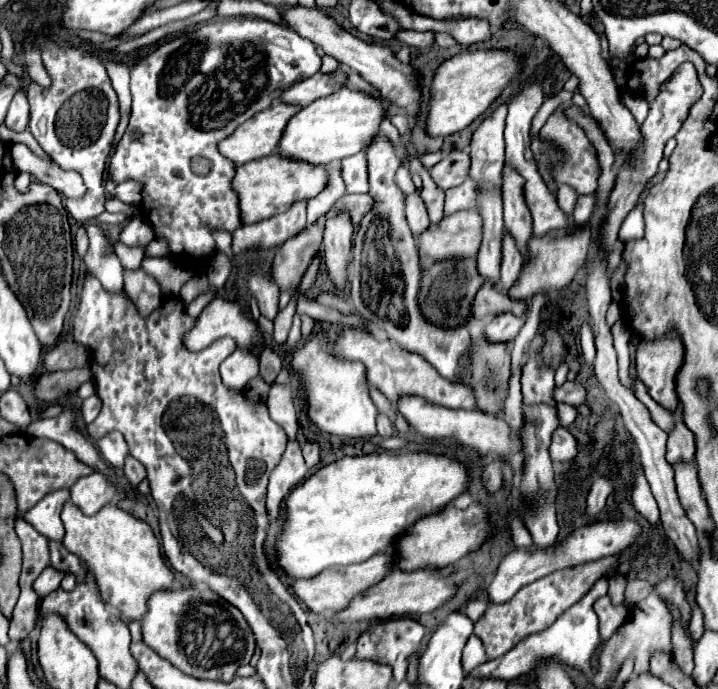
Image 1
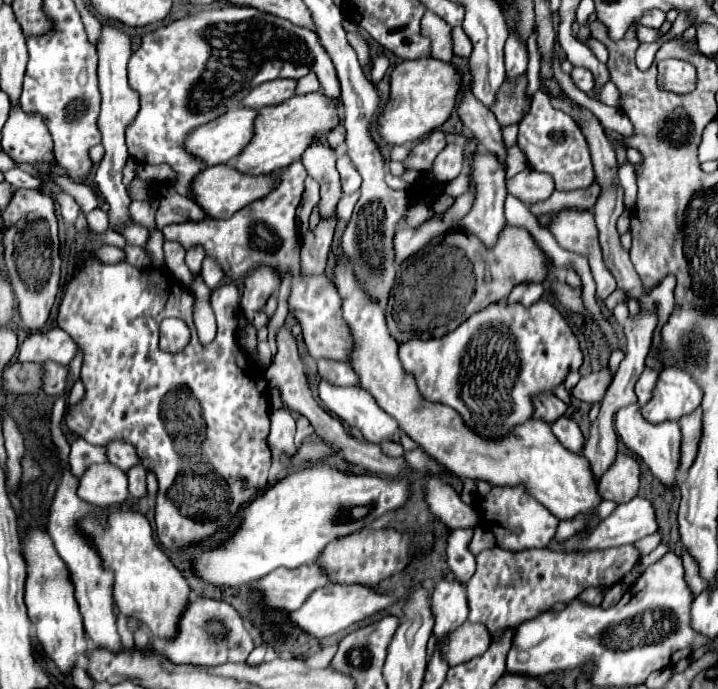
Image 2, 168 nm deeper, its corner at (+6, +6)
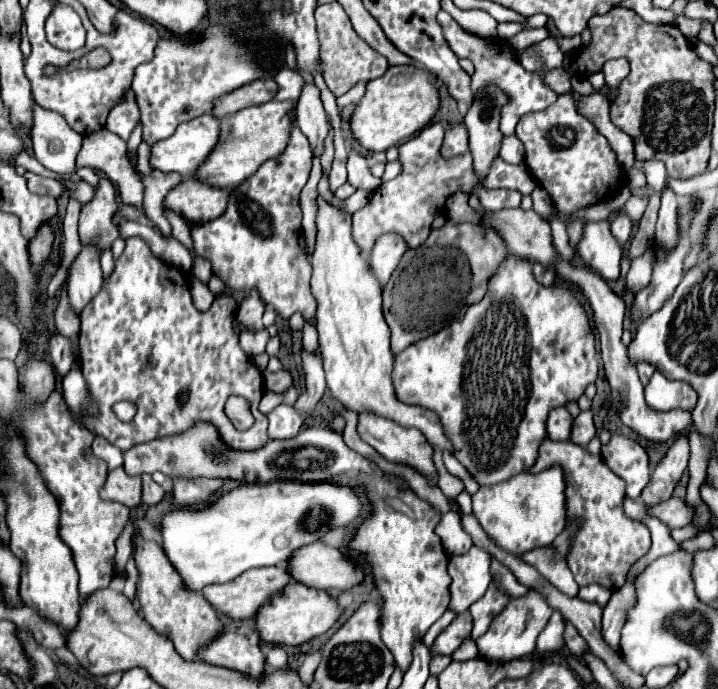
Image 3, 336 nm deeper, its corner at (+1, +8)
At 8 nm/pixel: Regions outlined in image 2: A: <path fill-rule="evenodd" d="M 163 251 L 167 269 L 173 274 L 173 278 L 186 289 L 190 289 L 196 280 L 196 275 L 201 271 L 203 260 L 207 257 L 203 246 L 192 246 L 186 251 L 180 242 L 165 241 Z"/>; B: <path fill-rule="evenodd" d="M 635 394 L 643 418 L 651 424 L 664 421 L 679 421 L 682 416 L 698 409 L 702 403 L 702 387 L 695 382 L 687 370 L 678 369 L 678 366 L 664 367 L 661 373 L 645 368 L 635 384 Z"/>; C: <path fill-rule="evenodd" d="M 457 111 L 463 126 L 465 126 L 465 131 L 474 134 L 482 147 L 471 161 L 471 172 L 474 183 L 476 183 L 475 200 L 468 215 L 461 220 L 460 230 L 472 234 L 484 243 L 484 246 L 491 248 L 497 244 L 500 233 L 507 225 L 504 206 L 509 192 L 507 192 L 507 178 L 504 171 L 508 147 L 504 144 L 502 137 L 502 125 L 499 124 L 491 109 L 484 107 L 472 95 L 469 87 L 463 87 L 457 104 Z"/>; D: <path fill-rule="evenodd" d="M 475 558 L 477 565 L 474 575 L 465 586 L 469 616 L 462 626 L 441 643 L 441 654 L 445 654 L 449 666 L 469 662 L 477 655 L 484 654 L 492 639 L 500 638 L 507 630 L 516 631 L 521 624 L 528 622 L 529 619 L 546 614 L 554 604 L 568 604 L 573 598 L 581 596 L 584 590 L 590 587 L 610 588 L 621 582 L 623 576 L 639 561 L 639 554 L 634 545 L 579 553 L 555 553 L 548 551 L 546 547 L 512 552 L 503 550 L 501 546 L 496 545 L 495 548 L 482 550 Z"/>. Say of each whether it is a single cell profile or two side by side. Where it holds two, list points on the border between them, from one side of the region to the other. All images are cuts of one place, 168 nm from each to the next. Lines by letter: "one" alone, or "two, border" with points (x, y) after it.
A: two, border (187, 251), (184, 257), (185, 264), (197, 274)
B: two, border (659, 373), (650, 398), (641, 407)
C: two, border (482, 148), (493, 154), (504, 167)
D: two, border (467, 621), (481, 623), (492, 638)

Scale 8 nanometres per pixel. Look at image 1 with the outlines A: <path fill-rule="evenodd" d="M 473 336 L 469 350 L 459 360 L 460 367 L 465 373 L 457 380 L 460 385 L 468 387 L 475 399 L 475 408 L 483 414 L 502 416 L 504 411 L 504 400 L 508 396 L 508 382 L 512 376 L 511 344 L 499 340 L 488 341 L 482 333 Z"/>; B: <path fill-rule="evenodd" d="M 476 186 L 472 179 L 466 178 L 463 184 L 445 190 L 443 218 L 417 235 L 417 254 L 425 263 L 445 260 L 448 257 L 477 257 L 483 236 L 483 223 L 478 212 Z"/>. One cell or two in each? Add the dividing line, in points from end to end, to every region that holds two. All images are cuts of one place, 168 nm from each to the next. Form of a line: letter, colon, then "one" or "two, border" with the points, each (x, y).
A: one
B: two, border (475, 208), (460, 208), (449, 215), (443, 215)

